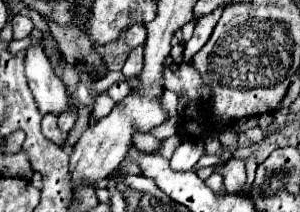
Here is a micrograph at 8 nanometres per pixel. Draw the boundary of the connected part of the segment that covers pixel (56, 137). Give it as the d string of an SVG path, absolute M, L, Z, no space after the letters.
M43 116L43 122L41 122L41 128L43 128L43 134L47 140L51 140L53 144L57 146L63 146L69 138L69 134L61 132L59 126L57 126L58 116Z

